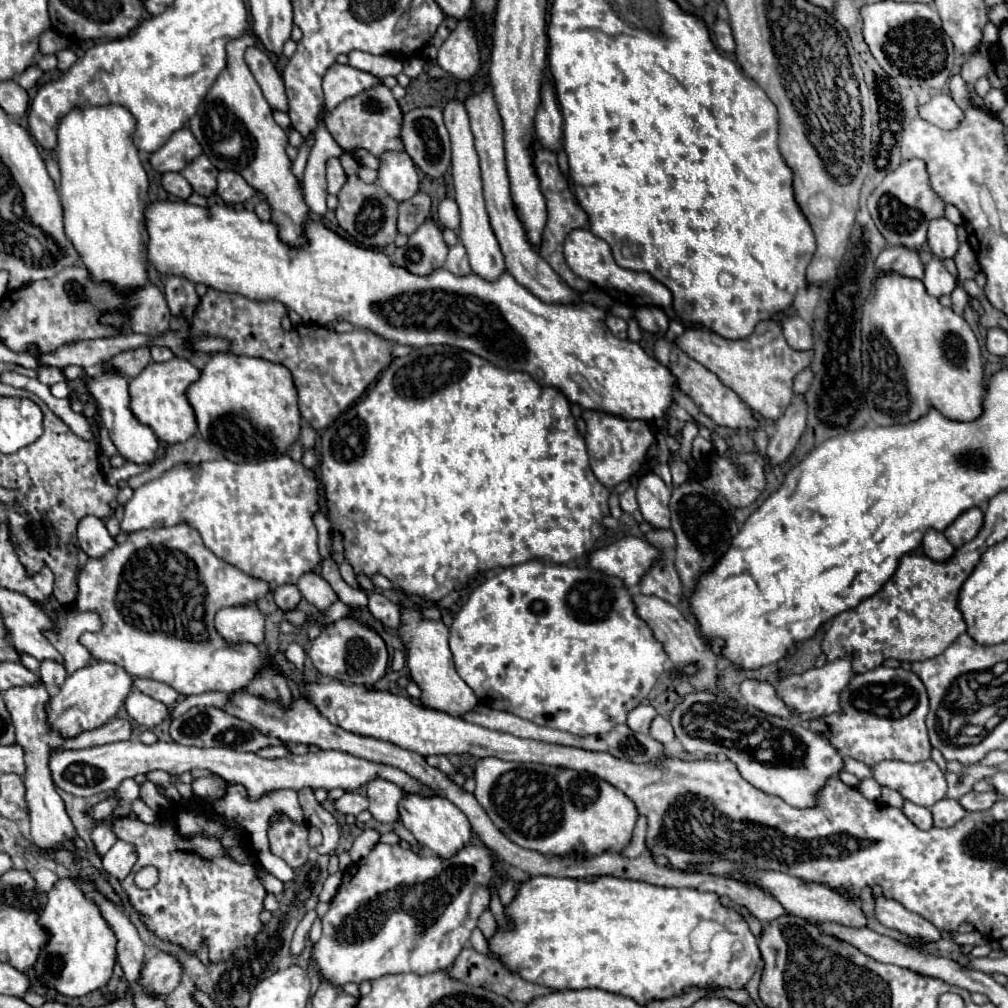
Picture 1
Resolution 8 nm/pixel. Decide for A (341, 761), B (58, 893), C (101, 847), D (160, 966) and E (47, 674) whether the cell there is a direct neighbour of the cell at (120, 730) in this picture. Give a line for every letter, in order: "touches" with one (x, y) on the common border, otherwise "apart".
A: touches (96, 745)
B: apart
C: apart
D: apart
E: apart

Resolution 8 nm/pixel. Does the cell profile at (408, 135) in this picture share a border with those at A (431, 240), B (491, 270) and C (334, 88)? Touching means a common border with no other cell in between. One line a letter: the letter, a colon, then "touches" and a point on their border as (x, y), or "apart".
A: apart
B: touches (449, 137)
C: apart

